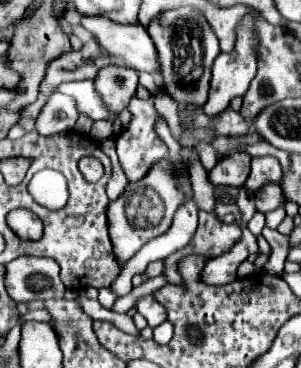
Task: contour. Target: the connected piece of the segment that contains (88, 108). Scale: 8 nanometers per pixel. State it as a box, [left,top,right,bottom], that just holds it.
[58,81,116,121]

